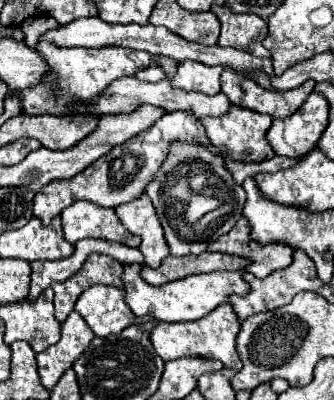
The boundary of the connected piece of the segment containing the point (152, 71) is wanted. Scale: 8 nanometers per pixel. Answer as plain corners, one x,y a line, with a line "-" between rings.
153,60
145,70
137,72
135,78
145,80
145,82
159,82
159,80
163,80
165,76
163,76
163,68
159,68
159,64
155,64
155,60

